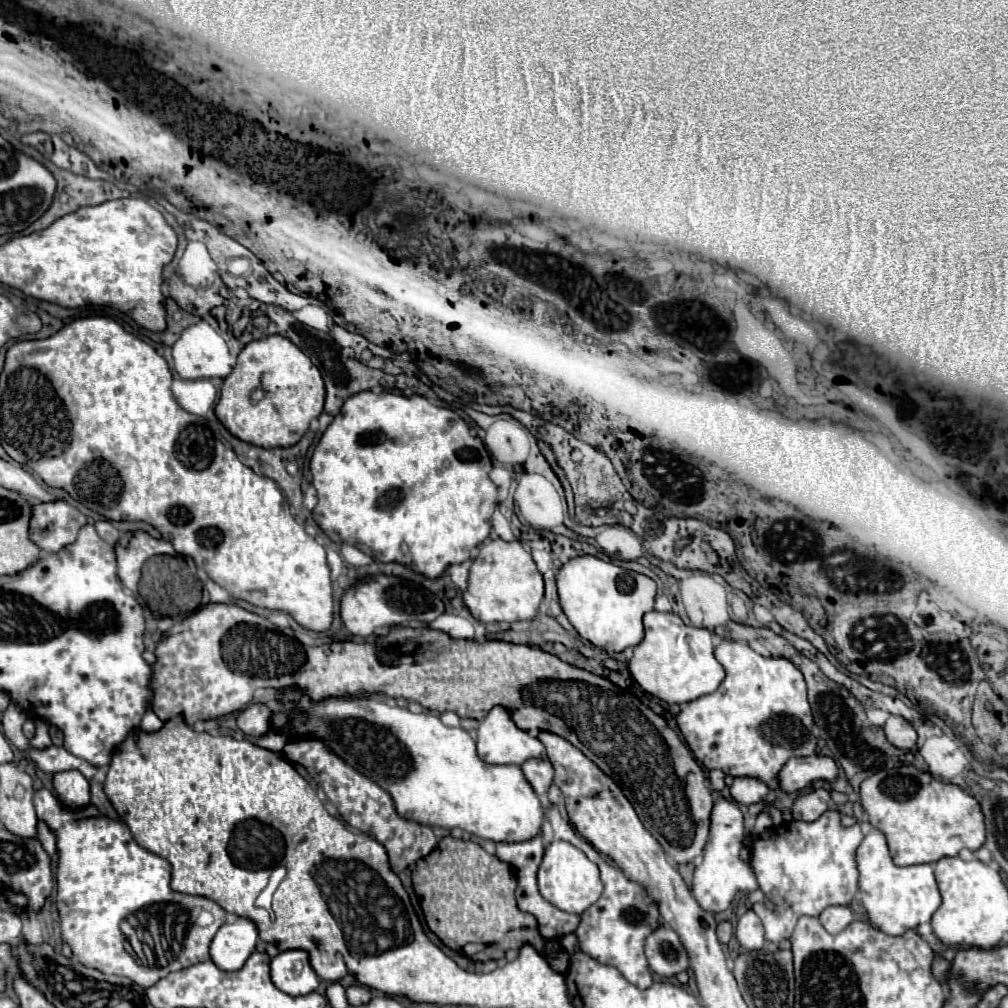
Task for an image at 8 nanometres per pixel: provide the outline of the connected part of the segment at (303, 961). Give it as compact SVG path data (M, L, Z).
M282 951L270 963L272 983L288 995L306 995L316 991L318 975L308 963L306 951Z

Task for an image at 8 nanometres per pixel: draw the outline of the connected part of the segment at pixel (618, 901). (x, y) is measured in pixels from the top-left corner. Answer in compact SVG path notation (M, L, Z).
M548 807L546 819L552 823L554 839L574 843L578 849L582 849L586 853L586 857L590 861L594 861L598 865L600 877L604 883L604 893L600 895L600 899L580 915L580 923L574 931L574 935L578 937L578 949L588 953L590 957L598 959L600 963L610 963L610 965L618 967L618 971L630 983L634 983L638 989L648 989L654 983L654 977L652 977L652 971L650 971L646 955L644 955L644 941L652 931L656 931L660 927L658 903L646 893L646 889L640 883L630 881L618 865L608 863L608 859L602 853L598 853L586 839L582 839L574 831L574 827L560 817L560 813L556 809Z

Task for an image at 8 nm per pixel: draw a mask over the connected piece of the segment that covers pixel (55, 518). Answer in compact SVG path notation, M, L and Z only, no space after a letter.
M64 499L32 505L30 541L44 553L60 551L74 543L78 529L84 525L84 515Z

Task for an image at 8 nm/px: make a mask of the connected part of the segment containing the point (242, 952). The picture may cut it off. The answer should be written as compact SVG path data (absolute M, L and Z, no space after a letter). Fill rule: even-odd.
M238 917L234 921L224 923L212 943L210 943L210 959L222 971L238 971L248 955L256 949L258 929L250 919Z

